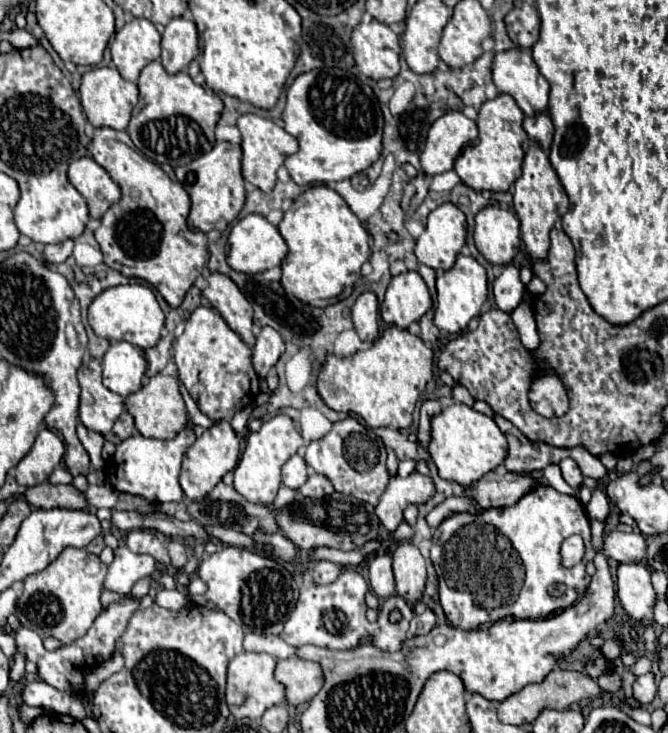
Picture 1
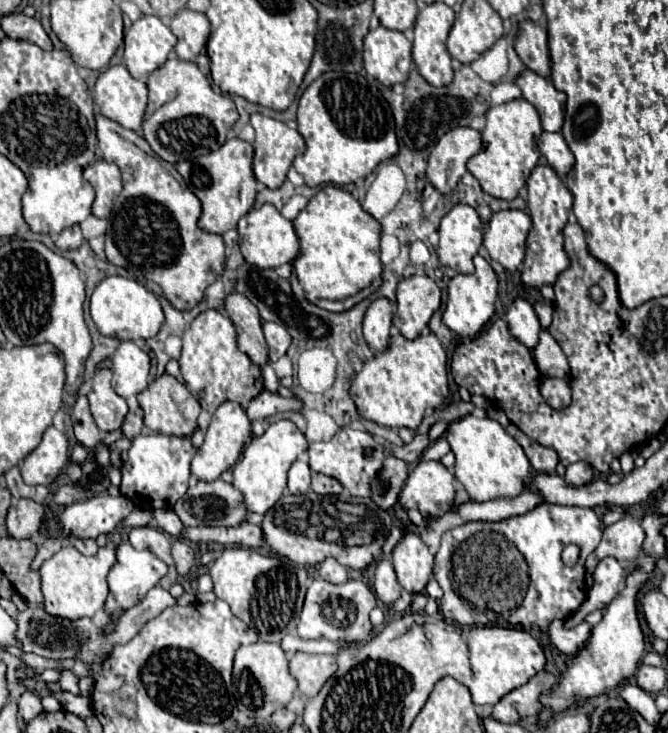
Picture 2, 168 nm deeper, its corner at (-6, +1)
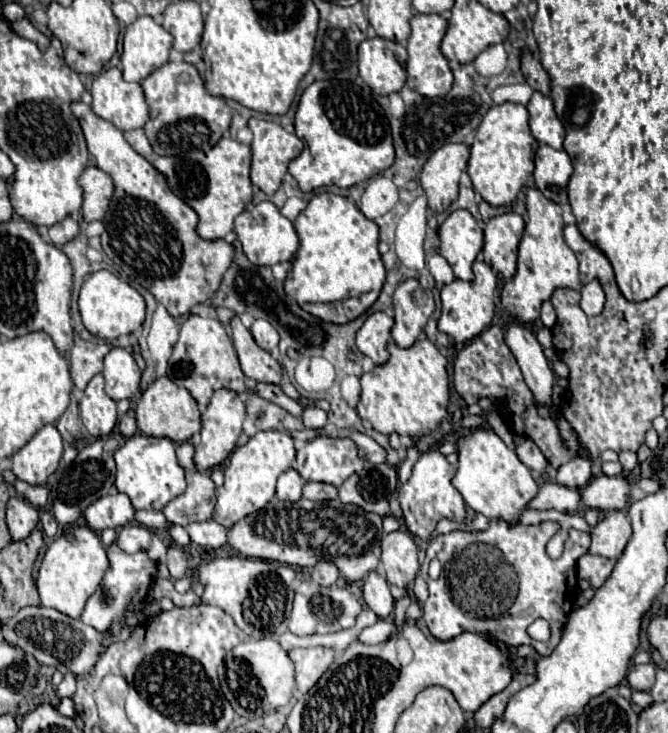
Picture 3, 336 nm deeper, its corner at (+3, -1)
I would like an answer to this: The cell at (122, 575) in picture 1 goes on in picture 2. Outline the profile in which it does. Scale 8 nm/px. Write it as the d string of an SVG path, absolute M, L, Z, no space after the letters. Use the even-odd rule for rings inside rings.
M123 539L121 545L117 547L117 563L109 571L109 597L105 603L105 611L107 613L119 613L125 607L135 605L165 575L167 575L167 565L159 557L155 557L155 553L151 553L149 549L137 551L131 547L131 543L127 539Z

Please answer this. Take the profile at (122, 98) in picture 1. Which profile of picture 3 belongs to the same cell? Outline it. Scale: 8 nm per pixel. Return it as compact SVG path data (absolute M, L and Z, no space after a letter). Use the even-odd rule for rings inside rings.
M108 67L106 71L102 71L90 89L94 101L92 101L92 109L98 117L114 123L118 129L128 131L128 129L136 129L136 127L144 127L146 119L150 119L150 111L148 111L148 103L142 91L140 83L128 83L122 77L122 71L116 67Z

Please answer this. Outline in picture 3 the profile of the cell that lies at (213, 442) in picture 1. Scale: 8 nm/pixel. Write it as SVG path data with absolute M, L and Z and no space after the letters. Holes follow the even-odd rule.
M222 389L222 391L214 391L208 409L202 413L202 431L200 431L200 443L196 445L196 467L198 471L206 471L212 469L216 465L220 465L236 447L236 441L242 433L242 421L246 417L246 405L242 403L240 395L230 391L230 389Z

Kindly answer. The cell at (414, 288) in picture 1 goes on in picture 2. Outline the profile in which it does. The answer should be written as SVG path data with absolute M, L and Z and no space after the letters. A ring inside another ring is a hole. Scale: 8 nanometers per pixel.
M411 275L397 285L397 313L393 325L407 339L415 339L441 305L441 289L427 275Z

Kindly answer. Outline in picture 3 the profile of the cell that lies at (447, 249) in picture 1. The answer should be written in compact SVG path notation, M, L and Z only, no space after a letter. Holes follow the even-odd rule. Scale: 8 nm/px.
M460 209L440 225L440 253L452 265L454 275L462 281L472 281L472 263L484 245L484 235L476 219Z

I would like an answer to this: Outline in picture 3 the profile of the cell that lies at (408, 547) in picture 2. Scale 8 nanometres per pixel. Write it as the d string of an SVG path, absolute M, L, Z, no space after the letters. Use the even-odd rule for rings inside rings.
M392 531L382 539L382 565L386 567L388 583L398 587L410 587L418 563L418 547L408 531Z

